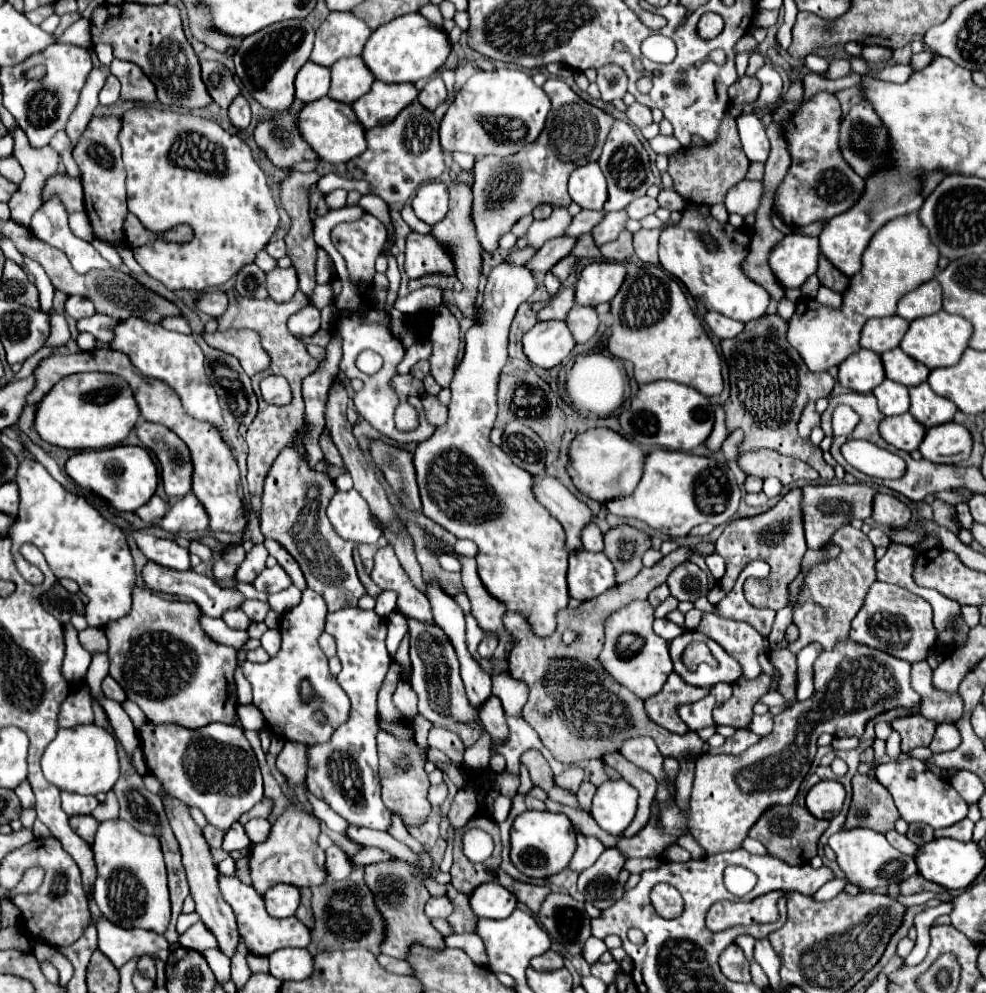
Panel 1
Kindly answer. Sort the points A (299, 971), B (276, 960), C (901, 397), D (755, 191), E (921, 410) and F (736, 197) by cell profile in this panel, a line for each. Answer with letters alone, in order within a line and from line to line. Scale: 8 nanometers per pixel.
A B
C
D F
E

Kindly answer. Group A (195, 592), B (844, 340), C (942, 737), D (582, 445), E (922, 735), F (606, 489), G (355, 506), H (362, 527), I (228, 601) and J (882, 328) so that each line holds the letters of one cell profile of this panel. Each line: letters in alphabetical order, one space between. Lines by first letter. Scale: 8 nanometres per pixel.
A I
B
C
D F
E
G H
J

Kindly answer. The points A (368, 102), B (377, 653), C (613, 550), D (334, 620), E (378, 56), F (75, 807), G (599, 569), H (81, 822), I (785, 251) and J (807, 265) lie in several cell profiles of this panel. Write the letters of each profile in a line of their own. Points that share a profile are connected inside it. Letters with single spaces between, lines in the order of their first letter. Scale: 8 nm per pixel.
A
B D
C
E
F
G
H
I J

